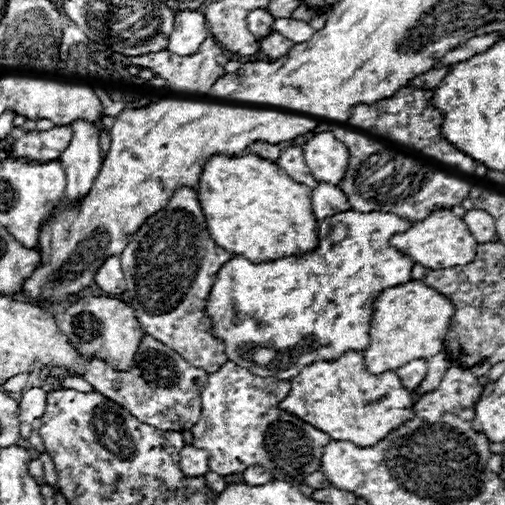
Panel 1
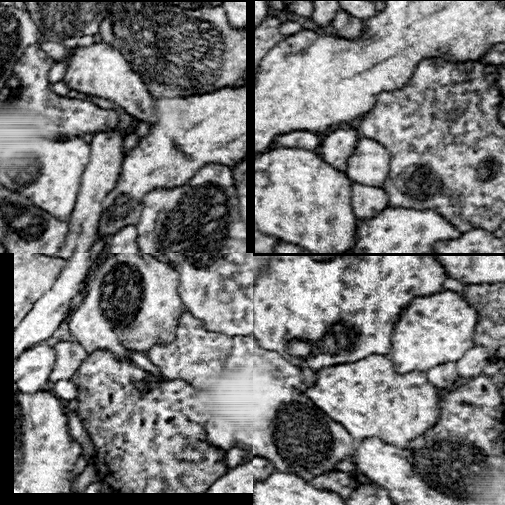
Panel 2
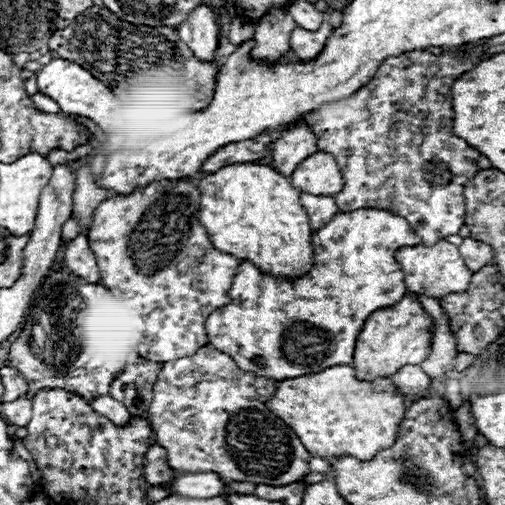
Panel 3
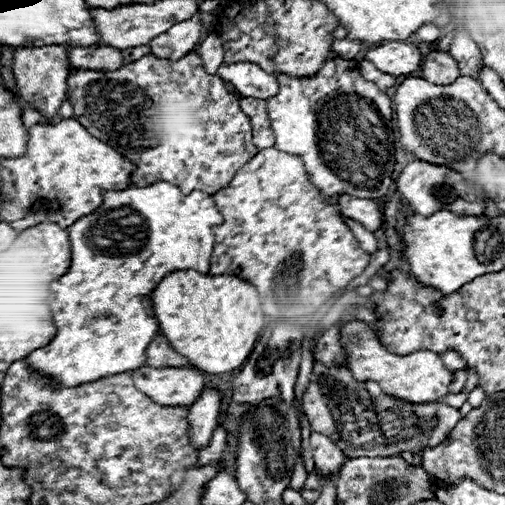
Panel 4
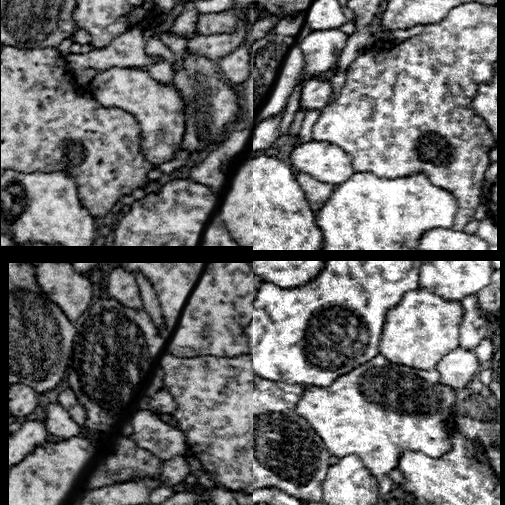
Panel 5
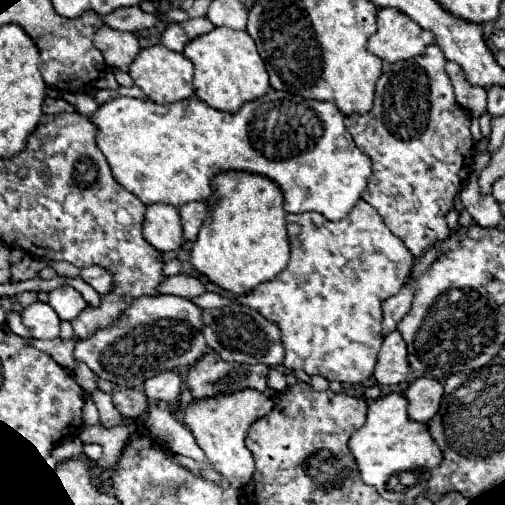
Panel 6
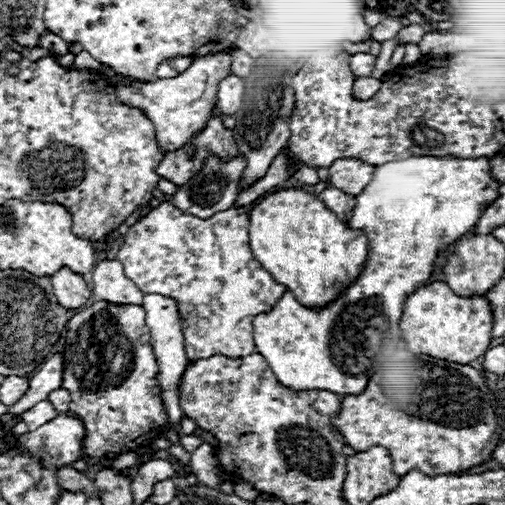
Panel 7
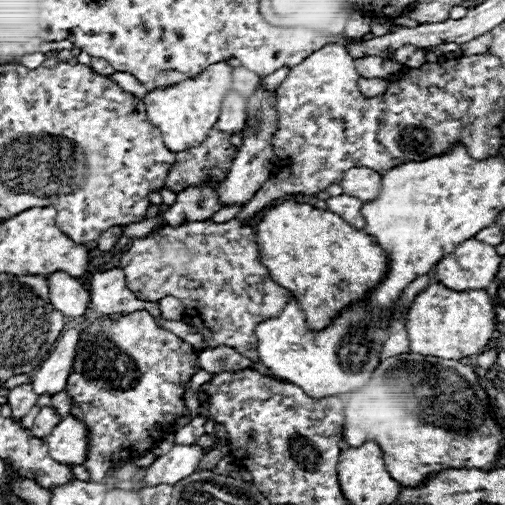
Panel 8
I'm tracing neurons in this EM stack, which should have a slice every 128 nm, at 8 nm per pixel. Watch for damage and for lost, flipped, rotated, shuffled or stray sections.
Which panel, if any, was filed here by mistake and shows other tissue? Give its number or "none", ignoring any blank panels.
none

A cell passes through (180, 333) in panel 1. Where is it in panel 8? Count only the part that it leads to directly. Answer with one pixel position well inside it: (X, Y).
(215, 268)

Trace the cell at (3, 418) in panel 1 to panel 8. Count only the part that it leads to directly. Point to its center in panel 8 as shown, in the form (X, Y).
(49, 418)

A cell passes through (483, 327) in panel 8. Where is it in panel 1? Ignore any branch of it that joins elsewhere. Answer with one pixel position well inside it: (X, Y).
(411, 321)

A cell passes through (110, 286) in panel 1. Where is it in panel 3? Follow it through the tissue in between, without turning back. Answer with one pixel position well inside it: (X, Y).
(78, 257)

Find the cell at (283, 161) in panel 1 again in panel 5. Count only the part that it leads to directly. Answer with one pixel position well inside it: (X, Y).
(316, 94)

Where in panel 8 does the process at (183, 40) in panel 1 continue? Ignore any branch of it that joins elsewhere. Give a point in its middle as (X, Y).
(234, 112)

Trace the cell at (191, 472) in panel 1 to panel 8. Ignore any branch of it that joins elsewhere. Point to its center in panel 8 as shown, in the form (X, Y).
(155, 498)

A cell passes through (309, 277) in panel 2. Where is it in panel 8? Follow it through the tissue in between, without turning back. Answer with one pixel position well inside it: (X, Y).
(426, 207)

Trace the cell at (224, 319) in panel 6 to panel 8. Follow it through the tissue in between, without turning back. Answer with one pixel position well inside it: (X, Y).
(198, 204)

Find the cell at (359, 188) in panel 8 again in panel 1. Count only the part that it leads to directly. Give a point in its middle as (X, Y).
(327, 158)

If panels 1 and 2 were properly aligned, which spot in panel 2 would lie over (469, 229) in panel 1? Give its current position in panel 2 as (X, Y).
(499, 244)

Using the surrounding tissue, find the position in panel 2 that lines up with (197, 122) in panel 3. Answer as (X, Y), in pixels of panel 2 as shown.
(238, 113)

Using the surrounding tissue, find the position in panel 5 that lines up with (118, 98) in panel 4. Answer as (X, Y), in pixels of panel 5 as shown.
(278, 458)

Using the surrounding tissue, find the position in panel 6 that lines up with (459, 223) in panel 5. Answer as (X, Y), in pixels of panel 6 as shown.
(129, 97)

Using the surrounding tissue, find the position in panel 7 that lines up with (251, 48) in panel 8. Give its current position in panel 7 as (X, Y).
(256, 47)

